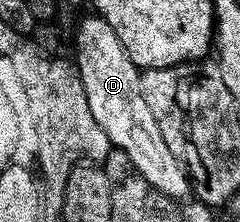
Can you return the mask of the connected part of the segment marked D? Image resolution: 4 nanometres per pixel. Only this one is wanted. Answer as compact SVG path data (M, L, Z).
M98 16L90 17L80 17L74 27L73 62L81 76L85 100L89 100L89 112L93 112L93 120L101 124L101 132L105 132L112 147L125 152L125 156L133 160L137 172L141 172L141 176L145 176L153 188L165 196L183 200L186 194L192 193L193 183L186 166L177 156L173 156L173 152L169 152L169 144L165 144L161 128L157 128L157 120L153 120L153 112L149 112L149 104L145 104L139 67L133 64L133 60L129 60L121 40L117 40L107 21Z

